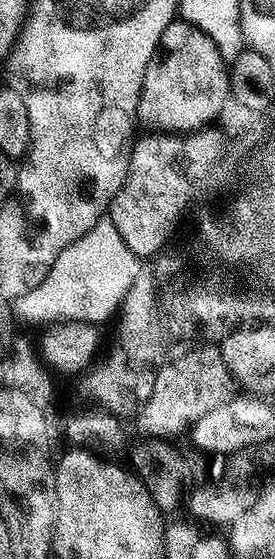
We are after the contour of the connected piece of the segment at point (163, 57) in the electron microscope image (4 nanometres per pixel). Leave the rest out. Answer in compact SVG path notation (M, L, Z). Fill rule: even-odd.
M185 21L168 24L158 42L158 50L148 61L142 78L142 88L138 93L137 122L158 133L189 133L205 128L210 115L213 115L219 103L222 103L225 83L221 64L222 52L214 44L212 37Z

